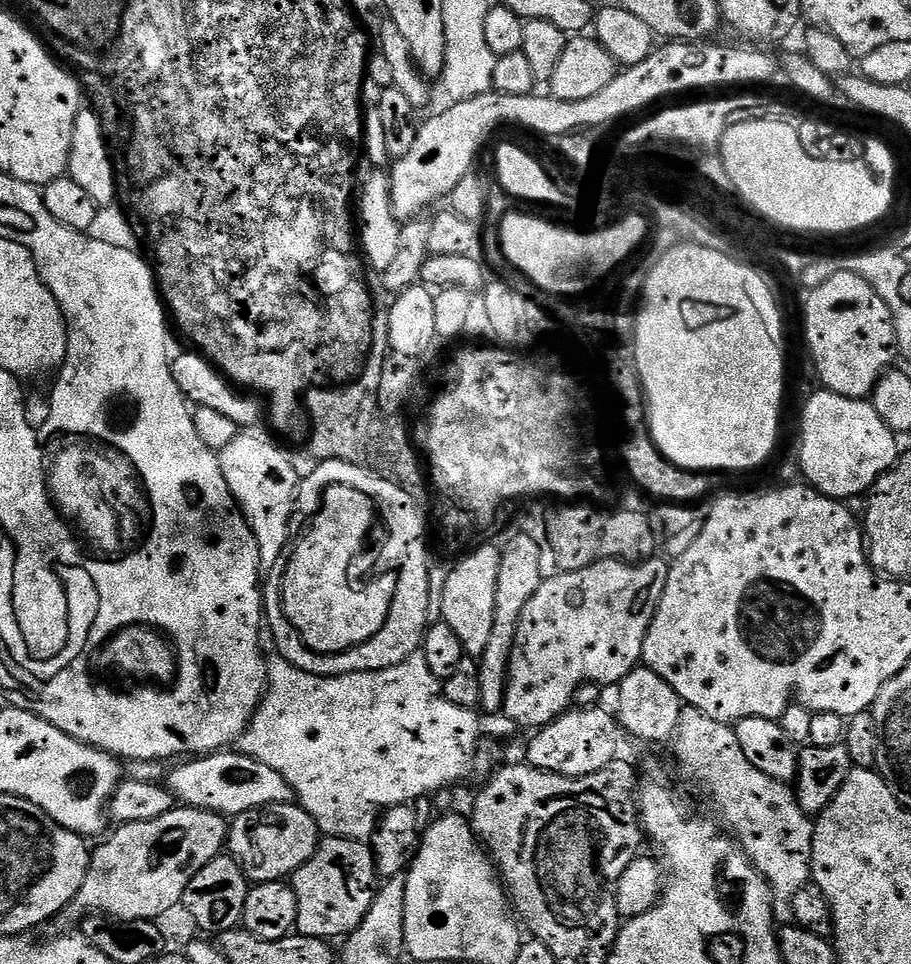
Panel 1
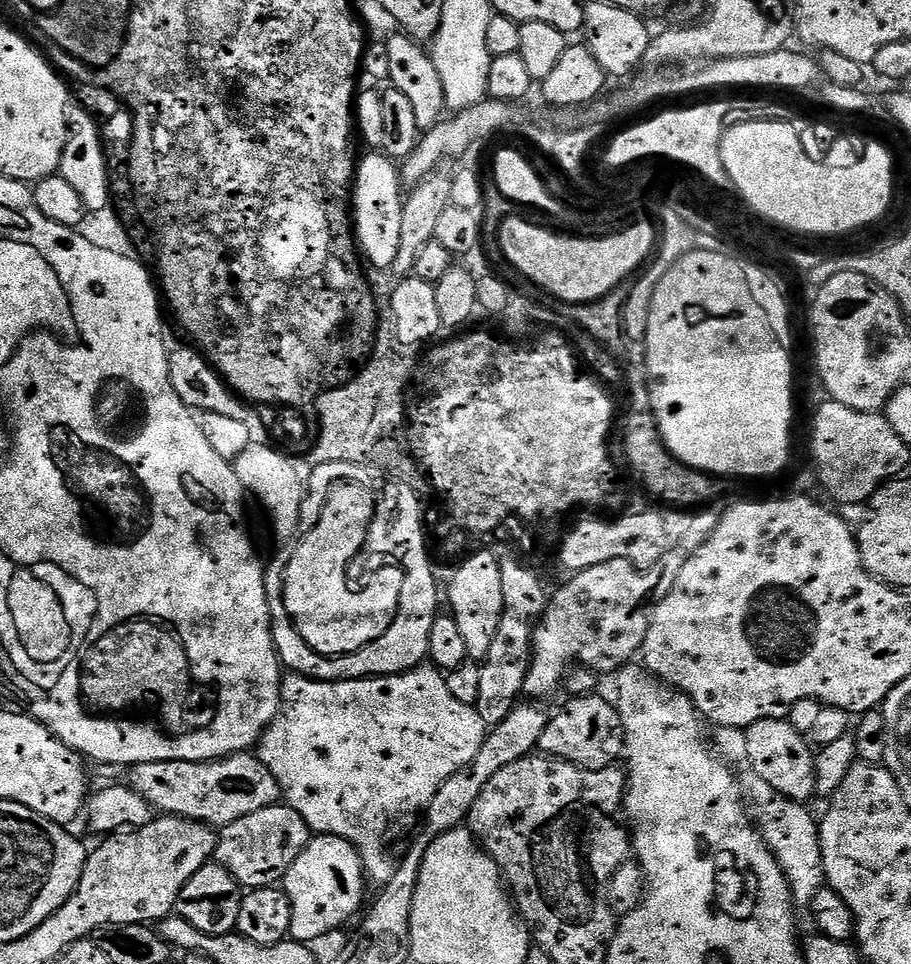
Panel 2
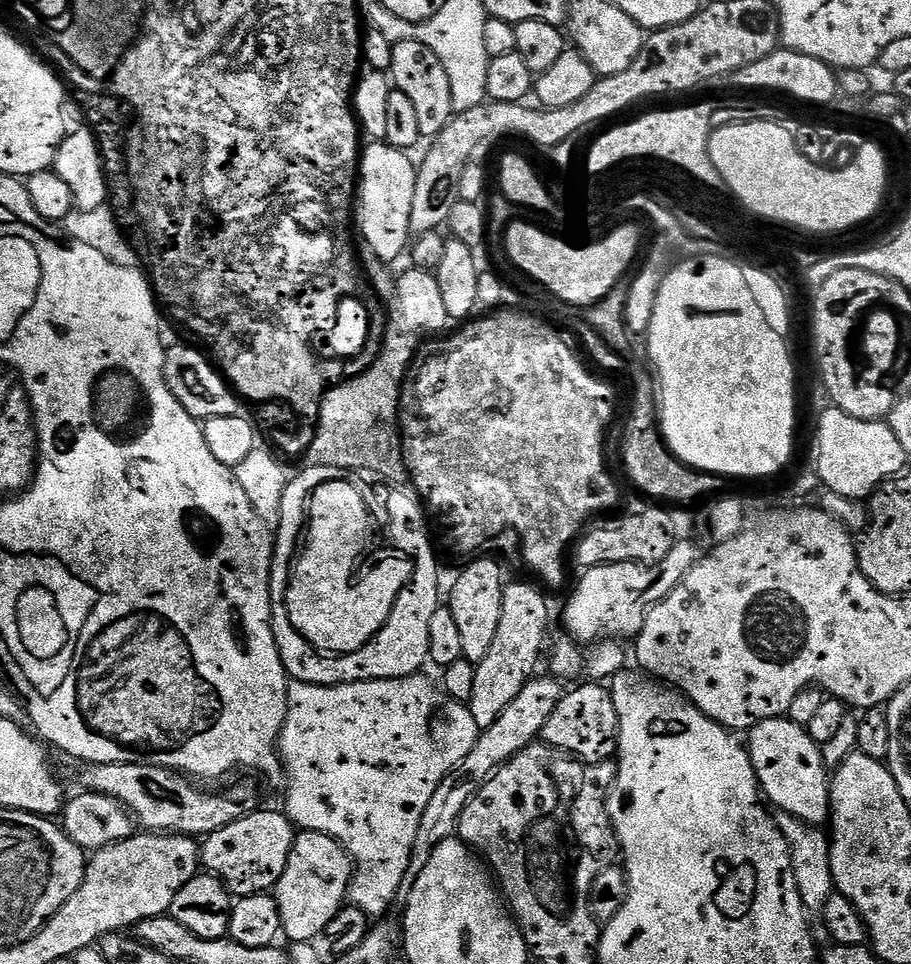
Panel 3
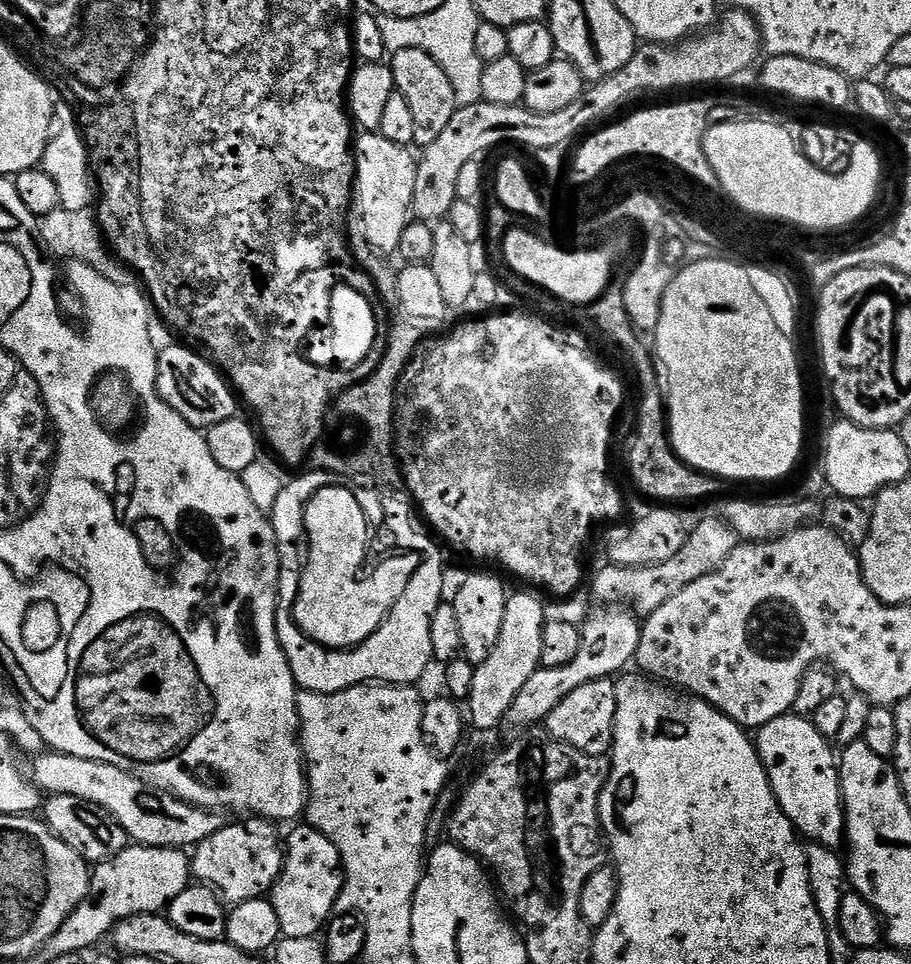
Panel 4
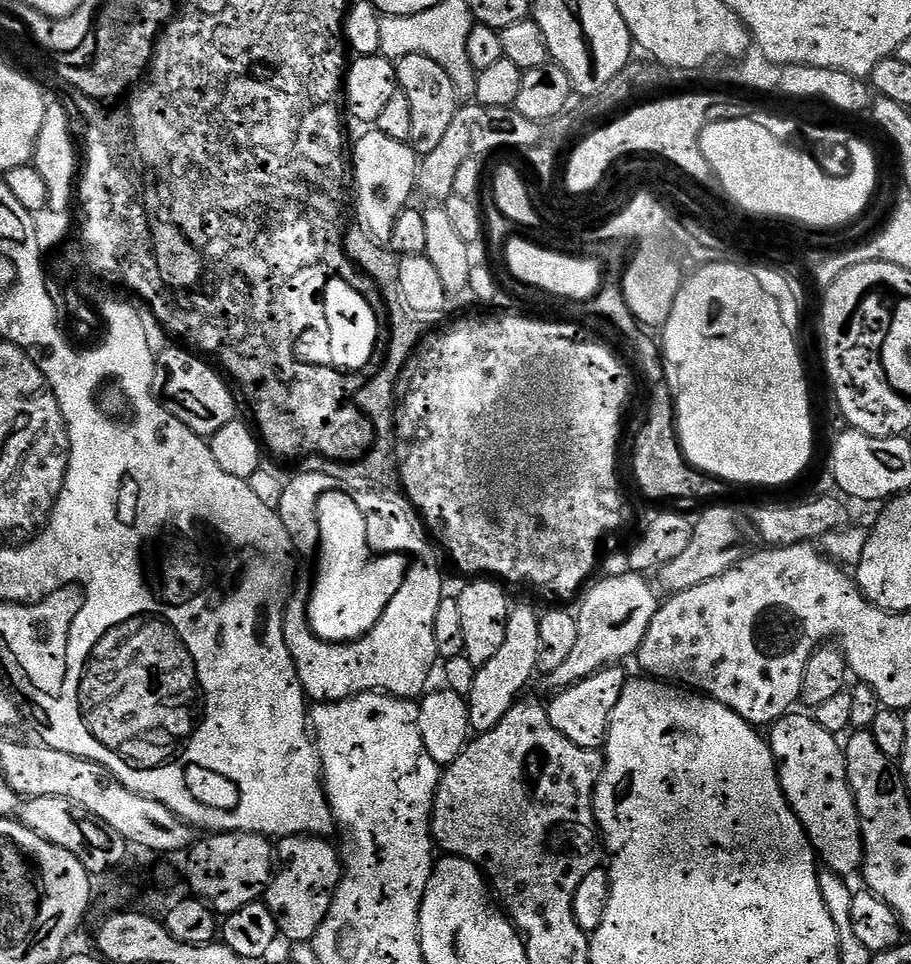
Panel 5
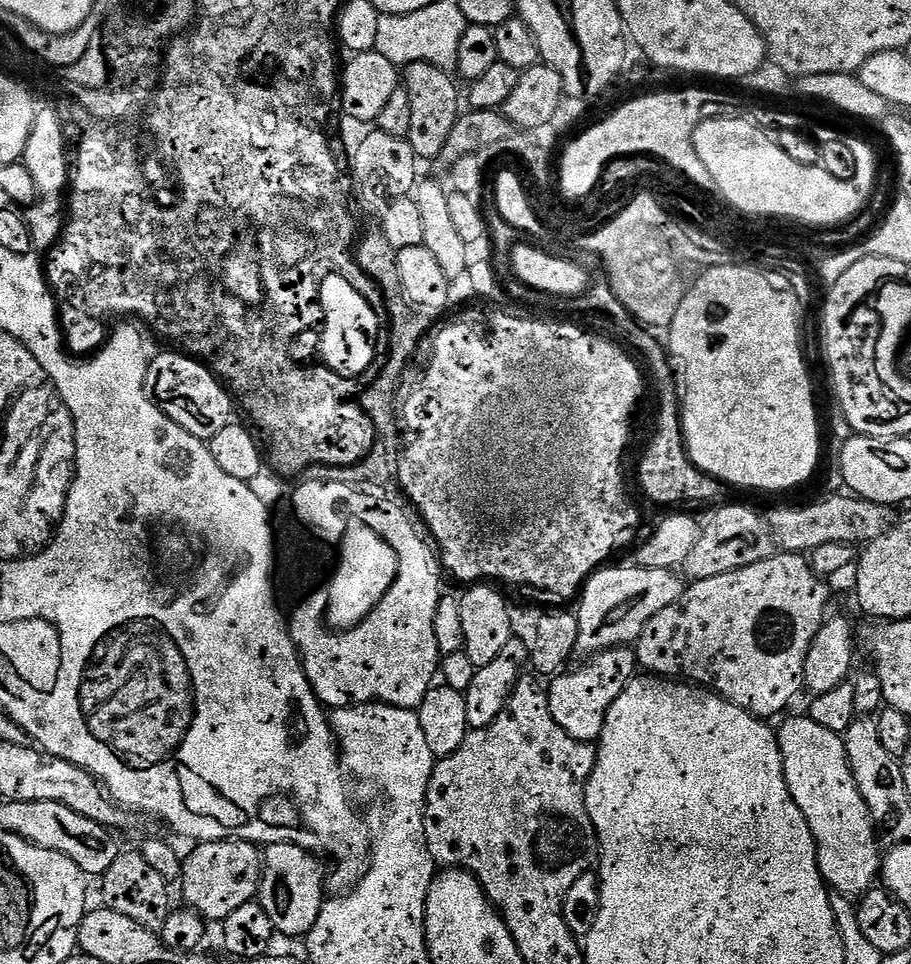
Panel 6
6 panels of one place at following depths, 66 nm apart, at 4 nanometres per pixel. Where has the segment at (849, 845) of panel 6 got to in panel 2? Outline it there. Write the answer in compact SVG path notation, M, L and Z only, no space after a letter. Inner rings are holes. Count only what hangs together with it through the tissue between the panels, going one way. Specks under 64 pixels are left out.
M759 720L744 732L746 738L746 760L752 763L755 779L766 782L778 794L791 800L808 802L816 791L816 758L814 748L805 733L794 730L794 726L783 720Z

